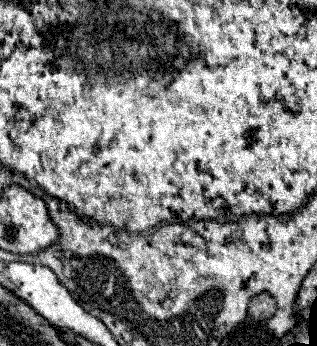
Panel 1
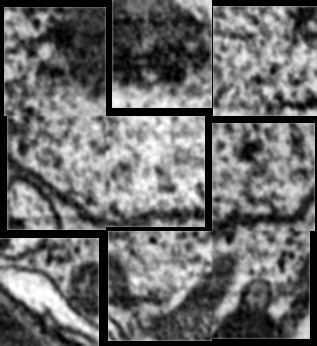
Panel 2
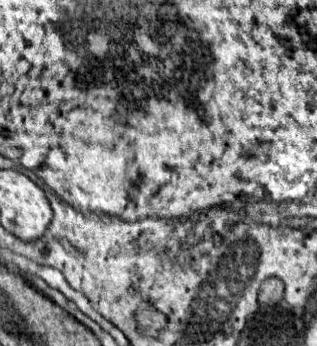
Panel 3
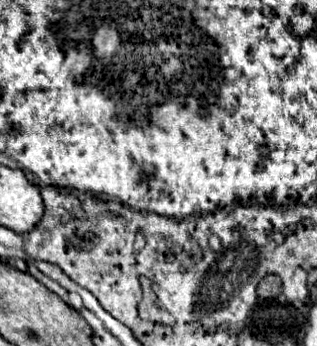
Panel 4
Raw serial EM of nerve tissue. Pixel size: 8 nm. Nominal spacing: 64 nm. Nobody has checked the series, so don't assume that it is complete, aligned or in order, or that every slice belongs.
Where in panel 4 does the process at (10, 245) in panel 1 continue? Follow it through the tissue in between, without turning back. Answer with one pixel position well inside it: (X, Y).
(18, 205)

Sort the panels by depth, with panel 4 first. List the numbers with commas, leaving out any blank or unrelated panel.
4, 3, 2, 1

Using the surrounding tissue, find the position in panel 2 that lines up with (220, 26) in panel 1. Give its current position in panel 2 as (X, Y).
(221, 32)

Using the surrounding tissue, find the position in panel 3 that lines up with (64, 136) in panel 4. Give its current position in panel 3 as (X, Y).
(61, 135)

